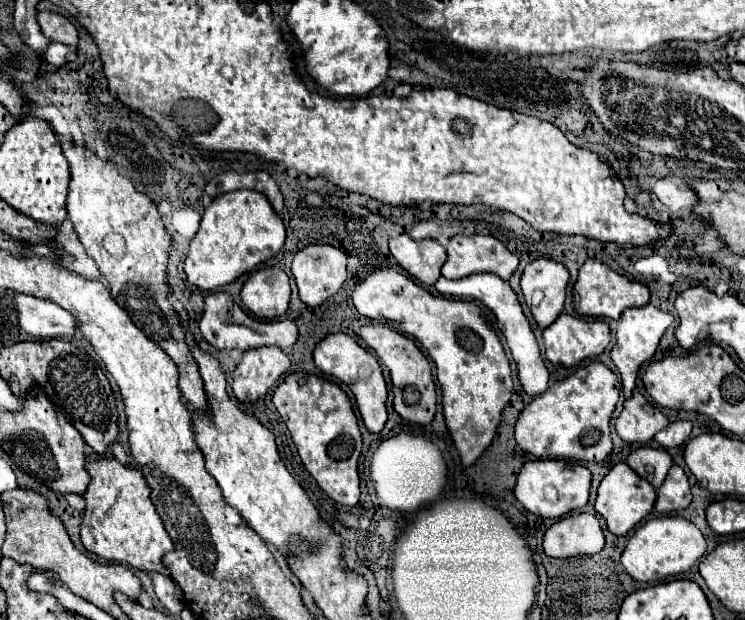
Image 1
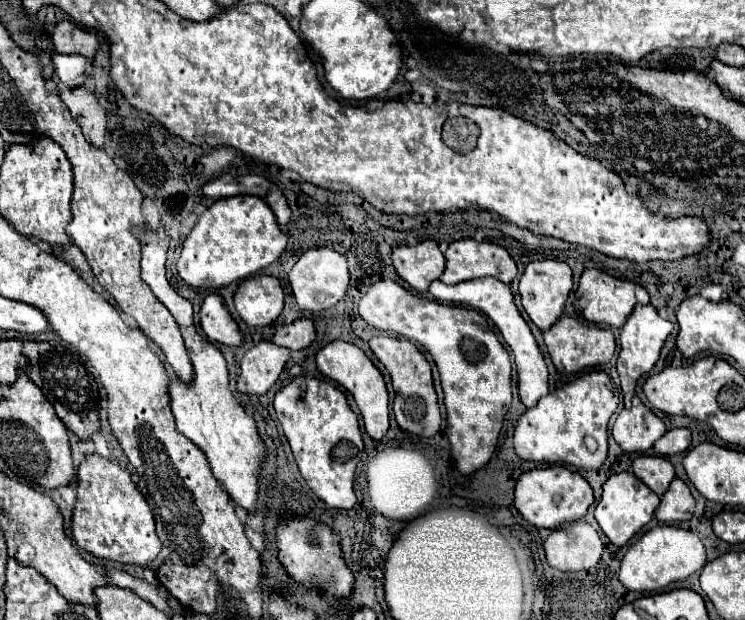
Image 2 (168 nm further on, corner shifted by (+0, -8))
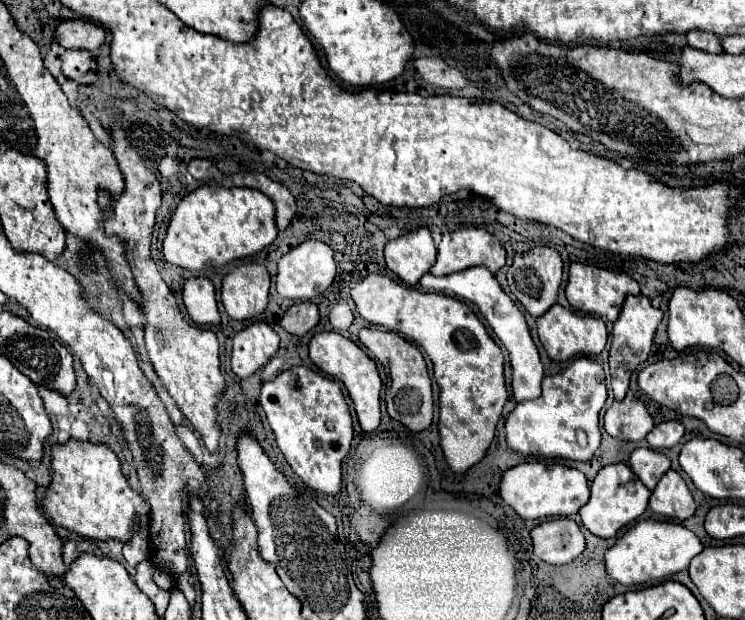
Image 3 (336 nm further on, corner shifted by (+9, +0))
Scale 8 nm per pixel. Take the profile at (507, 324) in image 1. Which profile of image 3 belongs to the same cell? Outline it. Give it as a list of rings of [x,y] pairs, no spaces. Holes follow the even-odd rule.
[[[468,267],[468,271],[458,271],[452,275],[444,277],[434,277],[432,273],[426,273],[420,279],[420,287],[426,291],[438,291],[454,297],[462,297],[466,301],[472,301],[480,313],[486,317],[488,325],[492,331],[498,335],[498,339],[504,343],[504,347],[510,353],[510,363],[512,363],[512,393],[516,401],[526,401],[526,399],[536,399],[540,395],[540,381],[542,381],[542,361],[538,355],[538,349],[530,337],[528,325],[520,309],[514,305],[514,301],[502,291],[500,283],[496,277],[484,269],[484,267]]]

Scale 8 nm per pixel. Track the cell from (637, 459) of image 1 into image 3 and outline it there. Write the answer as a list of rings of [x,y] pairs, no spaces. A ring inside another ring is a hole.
[[[634,449],[628,465],[638,475],[638,479],[652,491],[662,475],[670,469],[670,459],[654,449]]]

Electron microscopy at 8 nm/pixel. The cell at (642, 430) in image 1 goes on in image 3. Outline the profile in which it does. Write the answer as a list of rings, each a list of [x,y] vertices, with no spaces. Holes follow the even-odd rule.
[[[632,391],[622,401],[614,401],[604,415],[604,429],[608,435],[624,441],[642,441],[654,427],[654,421],[642,401]]]

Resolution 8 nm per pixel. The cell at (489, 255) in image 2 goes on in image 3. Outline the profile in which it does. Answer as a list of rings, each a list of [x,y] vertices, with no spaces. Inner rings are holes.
[[[468,227],[442,235],[438,257],[430,273],[450,275],[476,265],[482,265],[496,273],[506,265],[506,251],[500,241],[486,229]]]

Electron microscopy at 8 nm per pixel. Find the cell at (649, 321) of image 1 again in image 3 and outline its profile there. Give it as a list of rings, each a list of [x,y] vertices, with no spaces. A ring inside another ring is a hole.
[[[628,295],[628,299],[624,301],[624,307],[622,307],[622,313],[620,313],[618,321],[614,323],[612,345],[610,345],[610,377],[612,377],[610,383],[612,383],[614,397],[618,401],[622,401],[628,391],[630,375],[636,371],[638,365],[642,365],[648,359],[652,339],[654,339],[654,333],[656,333],[656,327],[660,321],[662,321],[662,311],[652,307],[648,297]]]

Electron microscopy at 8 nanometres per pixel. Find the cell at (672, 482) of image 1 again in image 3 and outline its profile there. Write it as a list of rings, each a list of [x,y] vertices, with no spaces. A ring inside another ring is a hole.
[[[668,471],[656,485],[650,497],[650,509],[668,519],[688,519],[696,511],[696,503],[684,483],[684,479],[676,471]]]

